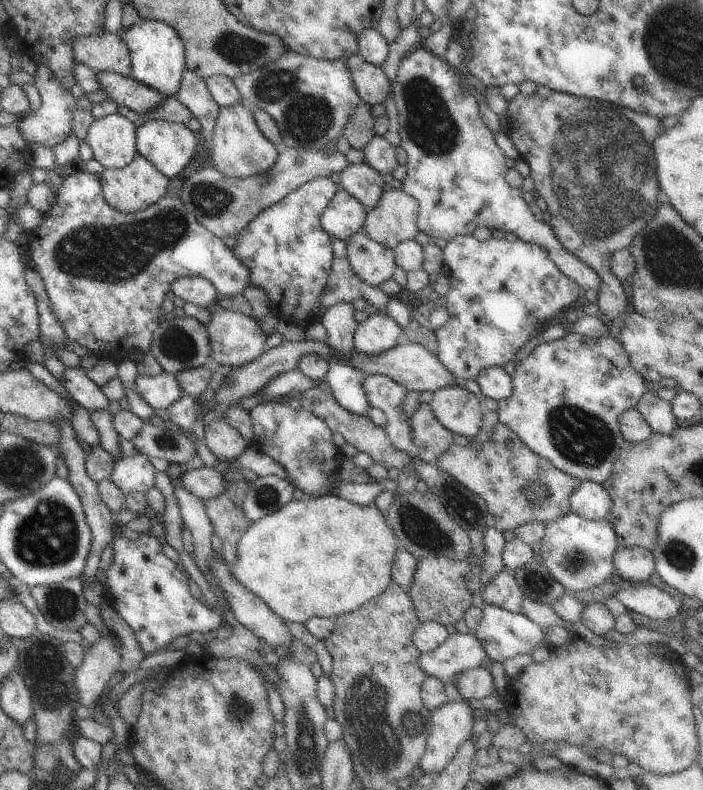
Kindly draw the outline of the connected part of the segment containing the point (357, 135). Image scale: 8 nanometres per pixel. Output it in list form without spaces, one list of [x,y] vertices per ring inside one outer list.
[[[362,102],[356,108],[354,116],[345,124],[343,137],[348,140],[352,148],[364,150],[365,146],[375,135],[374,125],[377,119],[372,115],[372,107]]]

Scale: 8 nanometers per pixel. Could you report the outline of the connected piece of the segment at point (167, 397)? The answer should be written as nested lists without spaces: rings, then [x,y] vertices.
[[[166,371],[155,376],[137,375],[135,392],[157,411],[167,409],[184,394],[176,377]]]

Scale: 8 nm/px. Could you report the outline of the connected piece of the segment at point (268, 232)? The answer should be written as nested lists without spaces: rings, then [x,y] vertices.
[[[330,177],[308,181],[284,196],[282,200],[261,210],[239,232],[238,242],[231,248],[231,251],[239,258],[239,262],[249,270],[248,285],[264,290],[264,294],[268,296],[269,310],[279,321],[306,328],[322,318],[322,314],[319,314],[323,306],[320,299],[324,296],[327,287],[334,255],[331,236],[321,228],[320,217],[338,188],[332,183]]]

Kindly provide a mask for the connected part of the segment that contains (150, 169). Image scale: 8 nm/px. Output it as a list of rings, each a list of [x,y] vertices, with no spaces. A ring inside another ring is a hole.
[[[138,153],[128,166],[119,169],[105,168],[99,179],[106,202],[112,208],[123,213],[137,213],[146,210],[158,202],[168,190],[168,177],[164,176],[150,161]]]

